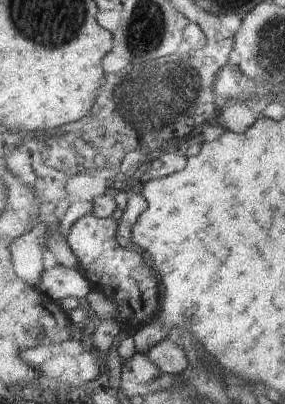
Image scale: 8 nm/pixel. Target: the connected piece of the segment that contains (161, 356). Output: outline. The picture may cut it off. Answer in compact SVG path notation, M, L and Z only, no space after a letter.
M176 338L159 342L147 356L155 367L171 375L181 375L189 367L189 359Z

